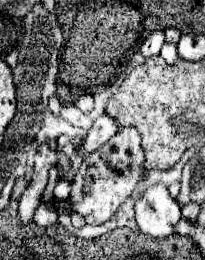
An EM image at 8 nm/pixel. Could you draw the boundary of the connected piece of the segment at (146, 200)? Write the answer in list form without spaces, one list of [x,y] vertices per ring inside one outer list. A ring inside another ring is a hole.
[[[154,185],[144,191],[136,203],[136,221],[142,233],[152,239],[174,235],[174,225],[180,221],[180,205],[164,185]]]

